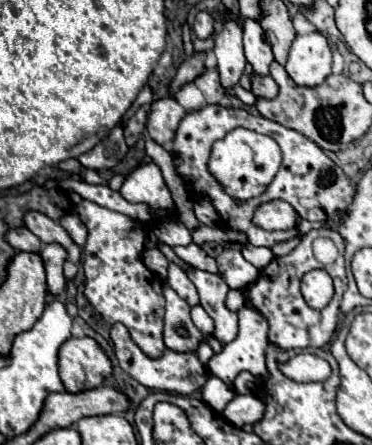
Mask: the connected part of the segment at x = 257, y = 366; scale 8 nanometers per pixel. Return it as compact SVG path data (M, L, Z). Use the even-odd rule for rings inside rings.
M245 305L243 309L239 309L239 335L235 337L235 341L225 345L221 353L213 355L207 369L211 375L219 377L227 385L233 385L235 377L241 371L249 371L251 375L255 375L259 379L267 377L267 369L265 369L265 347L267 347L267 343L269 343L267 341L267 319L255 307Z

